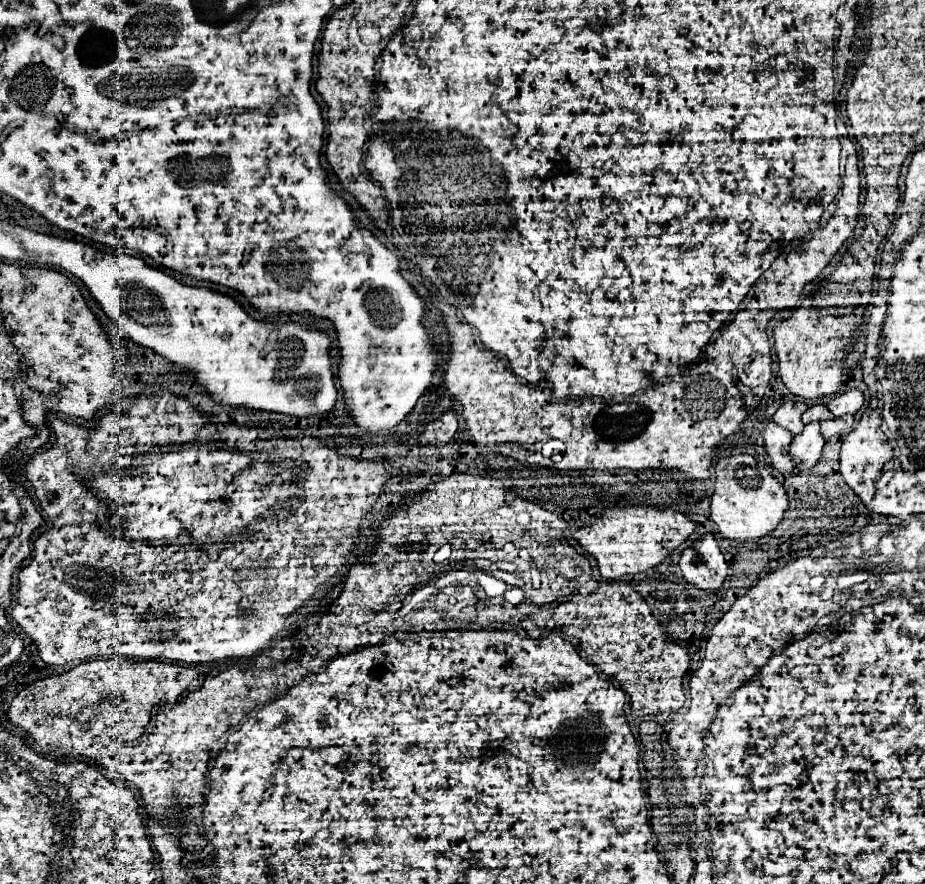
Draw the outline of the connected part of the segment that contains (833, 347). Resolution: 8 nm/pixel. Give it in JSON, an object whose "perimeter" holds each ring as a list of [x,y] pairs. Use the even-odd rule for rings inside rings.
{"perimeter":[[[799,307],[793,311],[791,319],[781,321],[773,329],[775,353],[779,361],[779,377],[785,387],[803,399],[819,399],[841,389],[845,377],[845,361],[855,345],[853,327],[859,321],[849,321],[849,317],[821,315],[815,307]]]}

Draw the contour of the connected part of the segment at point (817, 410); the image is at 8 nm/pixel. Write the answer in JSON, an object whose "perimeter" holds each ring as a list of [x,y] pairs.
{"perimeter":[[[825,405],[810,406],[805,413],[803,413],[803,423],[813,423],[832,420],[834,415],[827,409]]]}

